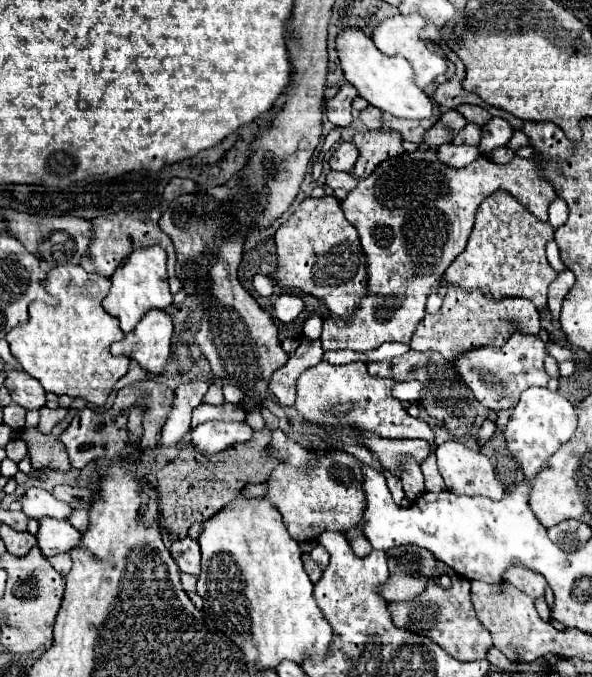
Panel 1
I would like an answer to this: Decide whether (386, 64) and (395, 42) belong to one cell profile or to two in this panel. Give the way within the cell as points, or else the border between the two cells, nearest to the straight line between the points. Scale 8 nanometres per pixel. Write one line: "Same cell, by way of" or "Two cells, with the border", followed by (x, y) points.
Two cells, with the border (371, 33), (370, 38), (377, 49), (380, 49), (387, 55), (399, 54), (405, 57), (413, 68), (414, 82), (424, 90)

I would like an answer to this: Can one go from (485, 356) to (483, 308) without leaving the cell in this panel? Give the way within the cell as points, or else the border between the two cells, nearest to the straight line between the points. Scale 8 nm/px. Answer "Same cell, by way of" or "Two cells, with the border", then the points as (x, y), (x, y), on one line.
Two cells, with the border (454, 364), (455, 359), (465, 351), (484, 346), (502, 347), (511, 336), (512, 330), (516, 328), (527, 335), (539, 334)

